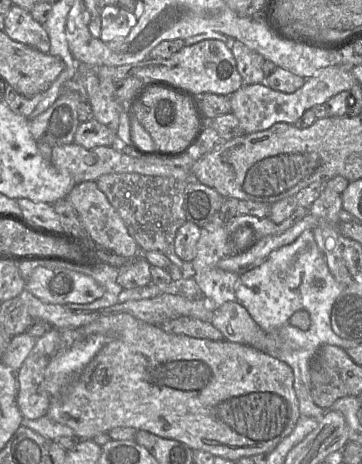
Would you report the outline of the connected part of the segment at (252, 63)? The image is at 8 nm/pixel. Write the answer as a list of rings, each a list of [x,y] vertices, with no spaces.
[[[231,39],[231,51],[236,61],[237,70],[242,77],[243,85],[265,82],[263,72],[264,57],[248,48],[241,41]]]

